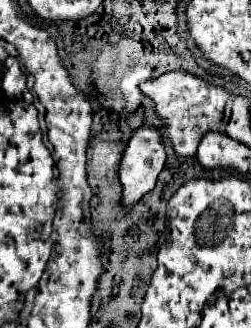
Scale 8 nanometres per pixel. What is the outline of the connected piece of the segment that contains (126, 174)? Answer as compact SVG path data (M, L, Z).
M149 126L139 128L129 140L119 168L119 182L123 186L121 204L131 208L151 192L163 164L165 148L159 132Z

